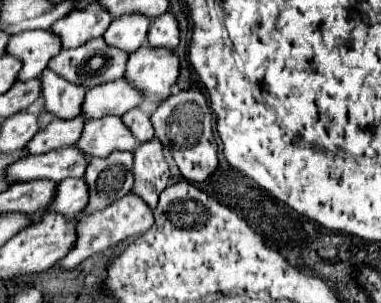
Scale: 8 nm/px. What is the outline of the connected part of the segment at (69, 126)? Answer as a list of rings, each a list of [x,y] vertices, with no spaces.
[[[78,115],[76,119],[64,121],[64,119],[54,119],[48,123],[46,129],[38,131],[34,135],[32,141],[26,143],[26,153],[28,155],[42,155],[60,147],[72,147],[80,133],[82,133],[82,125],[86,123],[86,119],[82,115]]]

